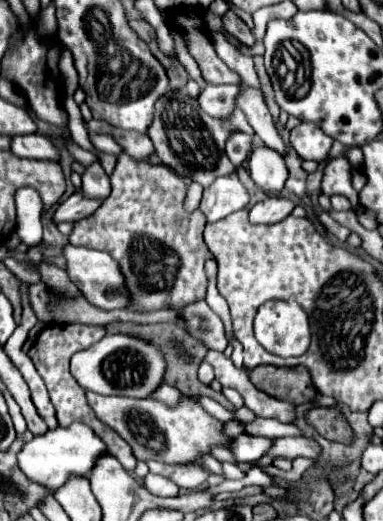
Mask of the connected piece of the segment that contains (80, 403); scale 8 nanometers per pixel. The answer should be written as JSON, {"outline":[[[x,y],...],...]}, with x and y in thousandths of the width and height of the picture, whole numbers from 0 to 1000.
{"outline":[[[178,620],[178,624],[157,624],[151,631],[110,631],[110,639],[94,647],[84,670],[73,674],[73,681],[84,685],[84,693],[89,693],[104,724],[115,727],[115,735],[120,735],[120,743],[125,743],[131,770],[136,770],[136,777],[141,777],[141,785],[146,785],[151,816],[157,816],[157,820],[178,820],[178,816],[188,816],[188,812],[198,812],[198,808],[230,816],[230,820],[272,846],[272,854],[282,858],[282,869],[292,869],[292,873],[319,889],[319,896],[324,896],[329,904],[350,904],[360,881],[350,877],[339,854],[334,854],[308,831],[298,831],[287,820],[277,820],[272,812],[261,812],[261,808],[251,804],[251,797],[240,793],[240,785],[235,785],[230,774],[225,774],[219,747],[204,739],[204,731],[198,731],[198,727],[188,724],[188,716],[183,716],[183,689],[188,689],[188,681],[193,681],[198,674],[214,674],[214,670],[240,666],[240,662],[245,662],[251,655],[261,655],[272,643],[277,643],[277,639],[272,639],[272,628],[266,628],[266,624],[245,628],[245,624]]]}

